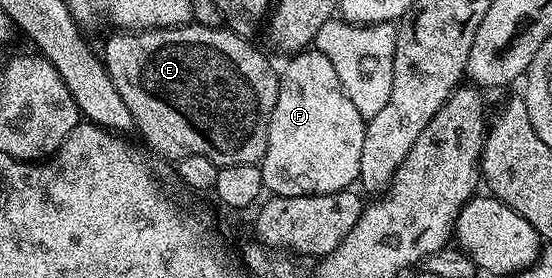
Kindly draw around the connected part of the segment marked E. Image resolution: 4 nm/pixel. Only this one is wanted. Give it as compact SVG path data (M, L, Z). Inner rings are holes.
M197 23L184 24L178 28L148 28L146 30L119 30L107 40L107 45L101 48L101 59L107 68L109 78L113 86L117 86L117 94L125 101L125 106L129 106L129 114L133 114L135 123L134 131L143 135L143 140L155 152L160 152L163 156L168 156L171 162L177 162L183 156L189 154L201 154L209 158L220 168L225 166L237 166L238 164L259 164L262 161L267 149L267 135L269 134L269 122L273 114L273 106L277 102L279 93L279 72L277 68L267 61L267 56L263 52L258 52L251 45L252 41L246 36L239 36L226 26L218 28L207 28L205 25Z

